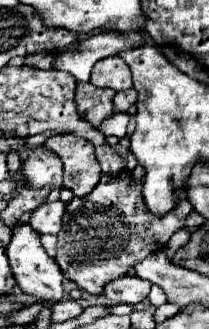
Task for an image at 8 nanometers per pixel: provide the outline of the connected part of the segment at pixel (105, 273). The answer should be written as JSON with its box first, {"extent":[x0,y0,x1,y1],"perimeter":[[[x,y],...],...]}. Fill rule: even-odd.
{"extent":[55,174,193,294],"perimeter":[[[123,174],[121,178],[101,176],[99,184],[87,196],[73,198],[67,204],[55,260],[67,280],[89,294],[101,294],[107,280],[127,274],[137,260],[161,250],[171,234],[183,228],[191,210],[193,206],[187,196],[179,190],[177,206],[167,216],[155,218],[141,198],[141,184],[133,182],[131,174]]]}

